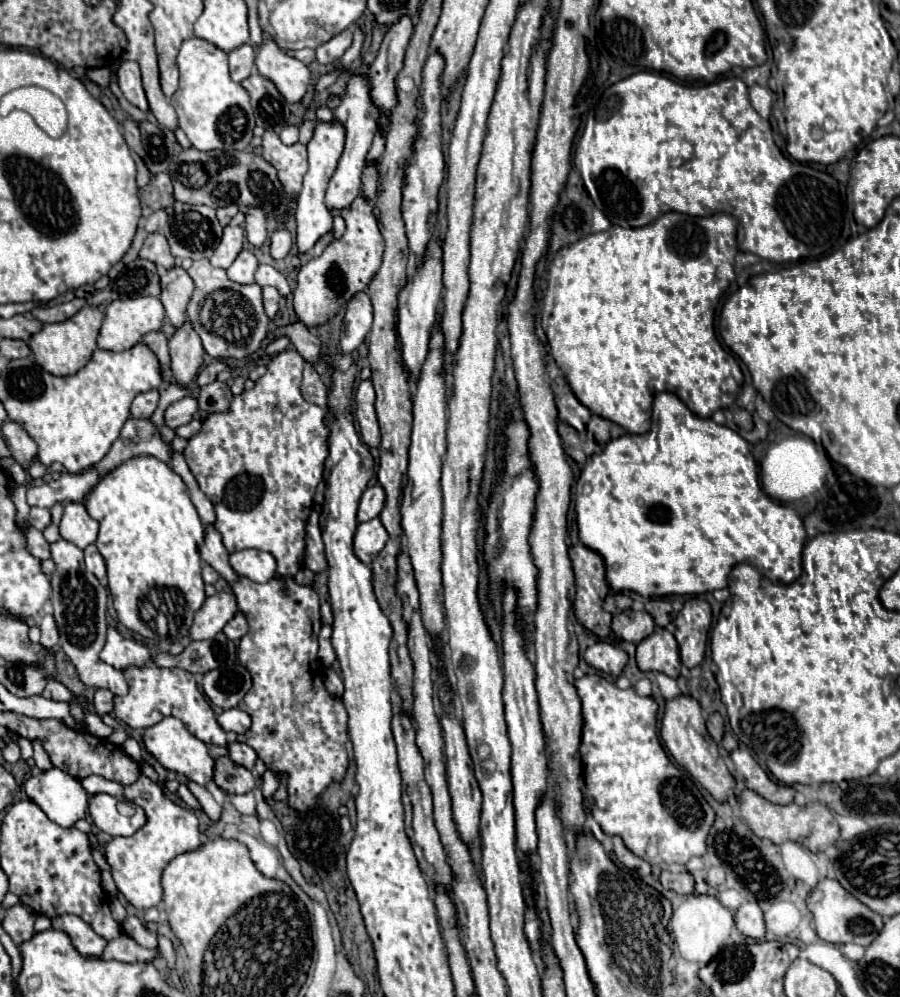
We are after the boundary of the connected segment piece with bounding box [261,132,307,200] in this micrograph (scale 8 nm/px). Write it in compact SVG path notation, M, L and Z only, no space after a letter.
M275 132L263 134L263 158L277 170L279 182L283 184L285 198L297 198L301 192L303 176L307 170L307 146L297 142L293 146L285 146Z

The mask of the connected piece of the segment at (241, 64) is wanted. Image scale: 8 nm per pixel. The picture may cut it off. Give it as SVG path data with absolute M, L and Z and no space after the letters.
M247 42L239 48L235 48L233 52L229 52L229 70L231 70L231 78L241 82L247 76L251 76L255 72L255 50L253 46Z

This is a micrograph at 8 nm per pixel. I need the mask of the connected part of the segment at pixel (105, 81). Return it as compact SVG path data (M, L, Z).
M91 68L91 70L87 70L87 76L89 76L89 80L93 80L95 84L99 84L101 88L109 88L109 82L111 82L111 72L109 72L109 68Z

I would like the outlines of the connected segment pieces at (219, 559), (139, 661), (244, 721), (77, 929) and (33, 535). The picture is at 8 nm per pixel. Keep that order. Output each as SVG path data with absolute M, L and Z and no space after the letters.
M213 524L205 526L205 544L201 548L201 558L211 564L227 582L237 580L237 574L233 572L233 568L227 562L229 552L225 550L223 542L221 542L221 534L217 532L217 528Z
M113 626L107 630L107 642L101 650L101 660L115 666L115 668L127 668L127 666L145 666L151 658L151 652L137 644L135 640L123 638Z
M231 708L231 710L225 710L221 716L217 716L217 722L225 732L245 734L251 726L251 716L239 708Z
M57 916L53 920L53 928L69 932L73 946L83 954L83 956L101 956L105 948L105 938L101 938L85 920L79 916Z
M27 526L25 530L25 540L27 540L27 550L43 560L43 558L49 558L49 542L43 538L43 534L39 530L35 530L33 526Z

